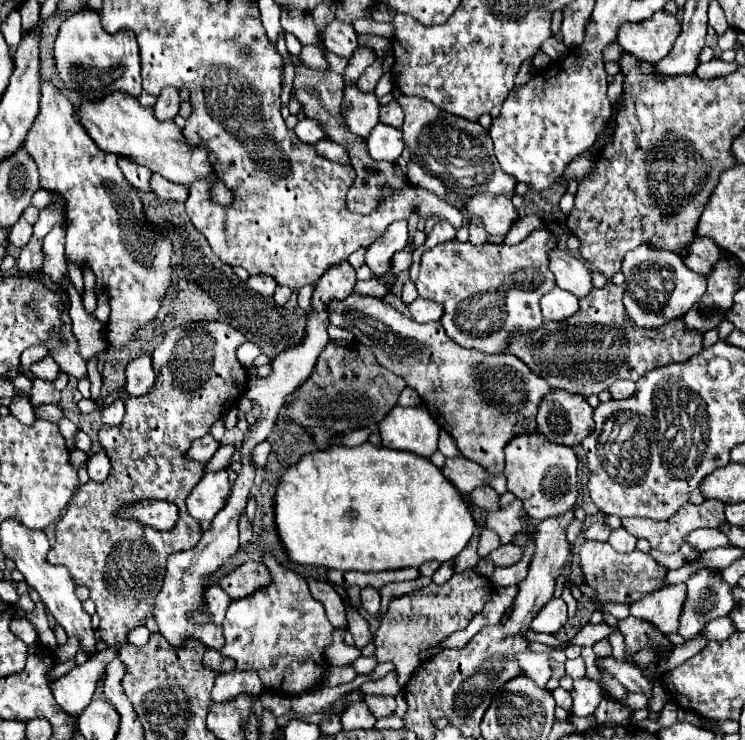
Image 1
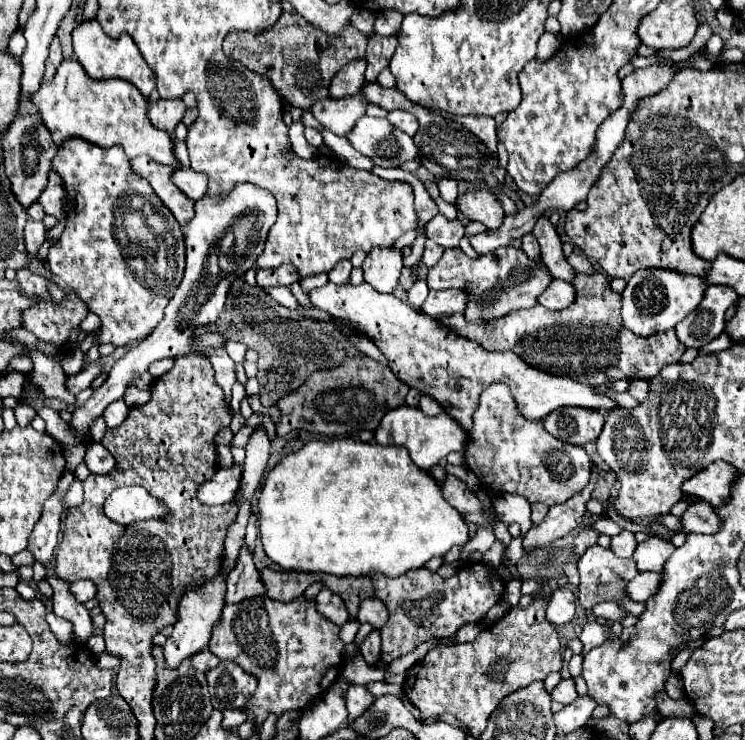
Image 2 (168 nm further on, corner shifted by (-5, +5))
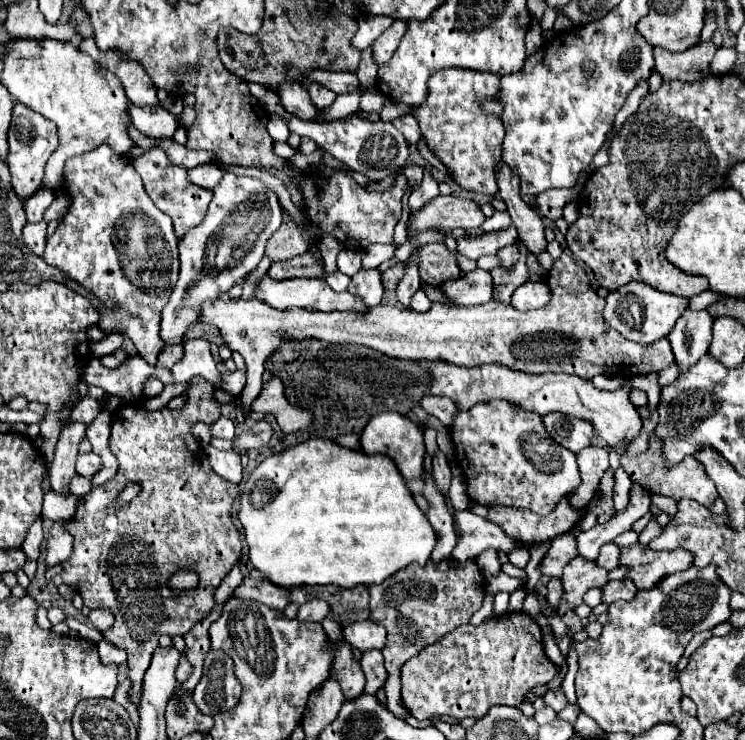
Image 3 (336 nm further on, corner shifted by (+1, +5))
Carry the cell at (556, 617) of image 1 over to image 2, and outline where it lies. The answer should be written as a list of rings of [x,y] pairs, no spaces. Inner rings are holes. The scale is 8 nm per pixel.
[[[559,588],[553,592],[549,610],[547,610],[547,620],[553,626],[561,626],[571,622],[575,616],[575,596],[569,588]]]

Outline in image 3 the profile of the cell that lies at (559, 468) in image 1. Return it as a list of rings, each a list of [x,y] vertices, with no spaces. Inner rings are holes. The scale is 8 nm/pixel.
[[[507,400],[479,402],[471,410],[459,412],[451,424],[451,440],[455,446],[455,456],[465,474],[467,496],[481,506],[515,506],[527,508],[541,516],[547,516],[557,502],[579,486],[579,468],[575,454],[559,446],[545,430],[541,416],[527,412],[517,404]]]

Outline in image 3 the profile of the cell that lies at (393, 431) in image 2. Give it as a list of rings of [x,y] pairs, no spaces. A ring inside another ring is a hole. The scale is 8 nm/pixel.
[[[381,412],[381,414],[375,414],[367,422],[367,426],[363,428],[359,444],[361,444],[361,450],[365,454],[383,454],[383,456],[389,456],[395,462],[399,474],[403,474],[405,480],[419,478],[423,474],[423,454],[425,454],[423,428],[417,422],[401,416],[399,412]]]

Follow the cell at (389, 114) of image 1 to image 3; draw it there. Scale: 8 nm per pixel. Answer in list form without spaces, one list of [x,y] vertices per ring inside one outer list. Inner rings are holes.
[[[409,114],[399,116],[399,118],[393,120],[393,126],[405,136],[405,140],[407,140],[409,144],[417,144],[417,142],[419,142],[419,138],[421,138],[421,134],[419,134],[419,124],[415,122],[413,116],[409,116]]]

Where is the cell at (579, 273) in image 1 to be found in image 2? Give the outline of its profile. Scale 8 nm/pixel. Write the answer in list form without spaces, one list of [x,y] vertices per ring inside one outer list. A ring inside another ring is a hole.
[[[547,216],[537,218],[537,224],[533,228],[533,234],[537,236],[537,242],[541,246],[541,258],[547,264],[553,278],[561,278],[565,282],[575,280],[575,270],[567,262],[567,256],[561,250],[561,240],[555,230],[555,226],[549,222]]]

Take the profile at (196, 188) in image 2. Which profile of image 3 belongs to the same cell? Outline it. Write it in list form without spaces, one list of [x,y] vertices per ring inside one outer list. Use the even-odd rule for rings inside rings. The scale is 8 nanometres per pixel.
[[[201,164],[201,166],[195,166],[193,170],[189,170],[189,178],[191,182],[195,182],[197,186],[203,186],[203,188],[209,188],[213,190],[221,178],[223,178],[223,170],[219,170],[219,166],[215,164]]]

